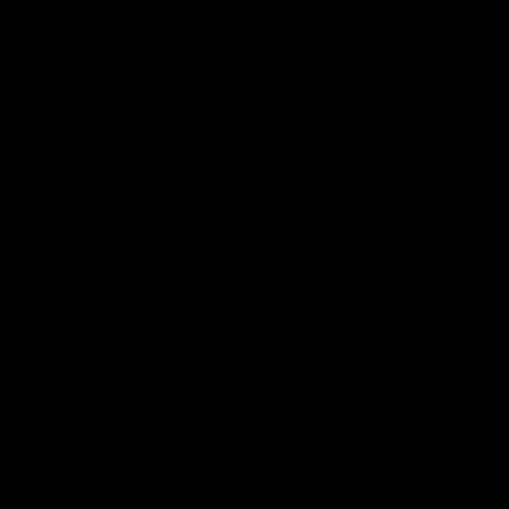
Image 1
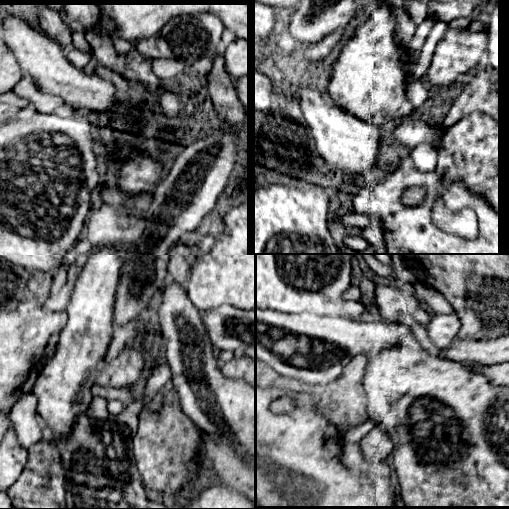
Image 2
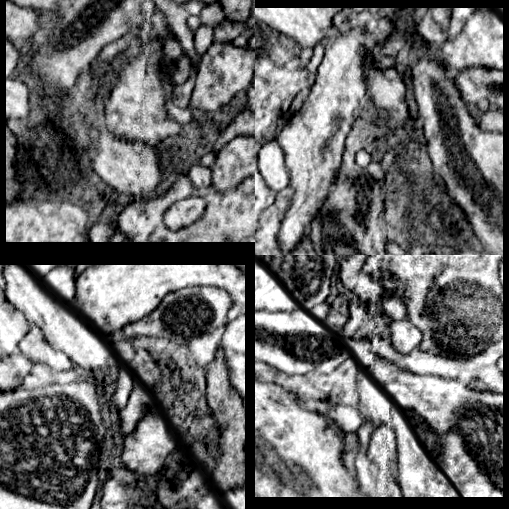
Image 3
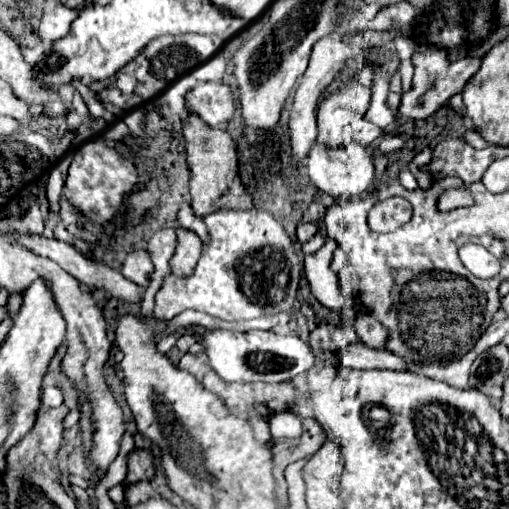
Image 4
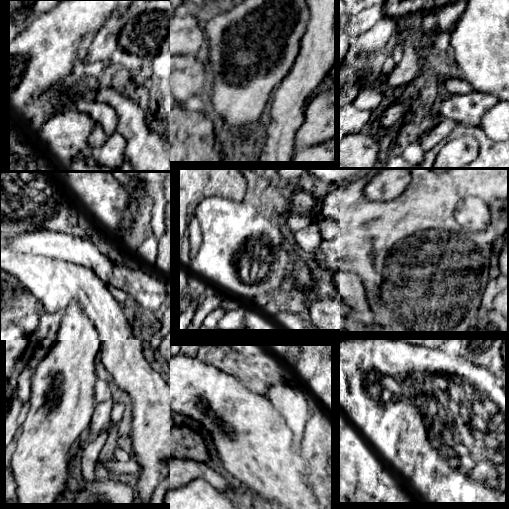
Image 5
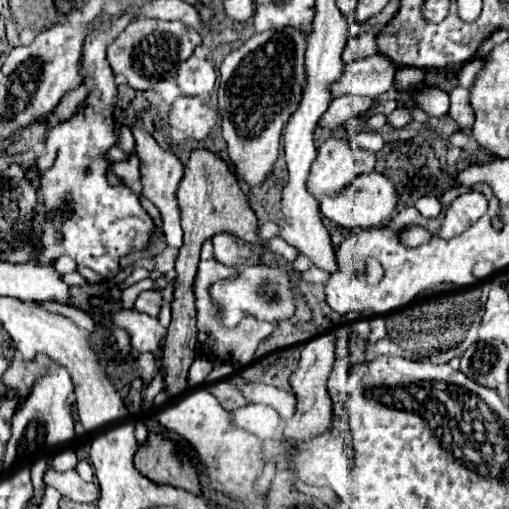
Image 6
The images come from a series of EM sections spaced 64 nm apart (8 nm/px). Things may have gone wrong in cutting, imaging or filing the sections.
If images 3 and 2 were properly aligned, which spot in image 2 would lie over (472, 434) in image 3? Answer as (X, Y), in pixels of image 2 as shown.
(486, 417)

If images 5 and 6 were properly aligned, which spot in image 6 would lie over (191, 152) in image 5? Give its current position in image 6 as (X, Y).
(215, 189)

